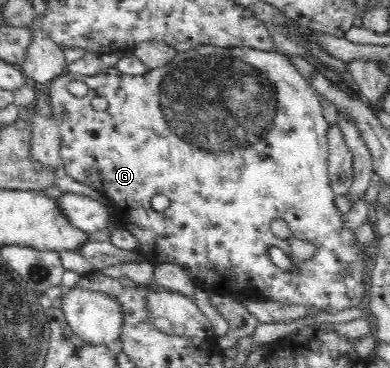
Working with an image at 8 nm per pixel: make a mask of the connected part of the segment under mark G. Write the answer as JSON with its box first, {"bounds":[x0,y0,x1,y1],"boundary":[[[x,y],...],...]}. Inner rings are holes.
{"bounds":[49,46,368,313],"boundary":[[[201,46],[197,49],[179,52],[167,65],[150,69],[141,75],[129,75],[121,72],[117,66],[102,68],[95,75],[81,75],[71,72],[62,73],[49,81],[49,97],[53,114],[60,119],[63,144],[60,150],[60,159],[66,173],[77,182],[83,183],[100,191],[109,198],[115,206],[115,215],[121,223],[135,237],[137,237],[137,252],[143,253],[145,258],[161,263],[177,263],[189,275],[196,287],[207,291],[209,294],[217,292],[227,294],[238,299],[241,294],[255,294],[281,302],[303,304],[316,307],[329,313],[338,313],[349,307],[360,307],[365,294],[364,270],[367,269],[368,257],[354,244],[352,231],[342,228],[341,212],[337,209],[330,186],[328,171],[328,132],[329,123],[323,116],[320,95],[310,86],[310,83],[297,71],[297,68],[283,55],[274,51],[259,51],[249,47],[213,47]],[[72,80],[83,81],[89,87],[84,97],[76,97],[67,90],[67,85]],[[95,97],[104,97],[108,101],[105,110],[95,110],[91,101]],[[156,195],[164,195],[169,199],[169,207],[165,211],[155,211],[151,200]],[[283,219],[292,235],[299,239],[307,239],[317,246],[315,257],[302,261],[291,254],[287,239],[277,238],[271,232],[271,221]],[[279,247],[291,259],[291,265],[299,267],[299,273],[282,271],[274,265],[269,257],[269,249]],[[345,268],[353,272],[345,277]]]}

